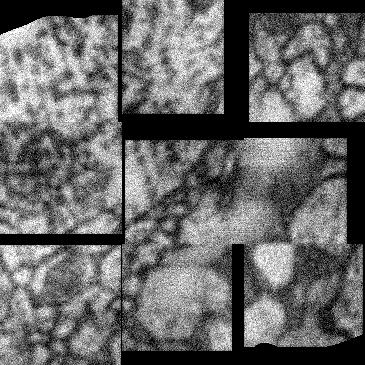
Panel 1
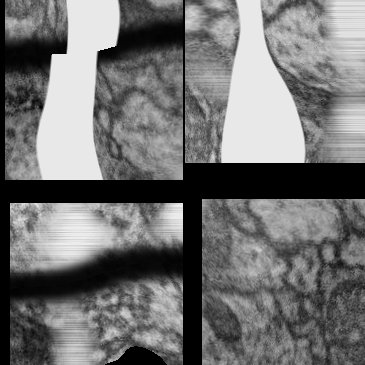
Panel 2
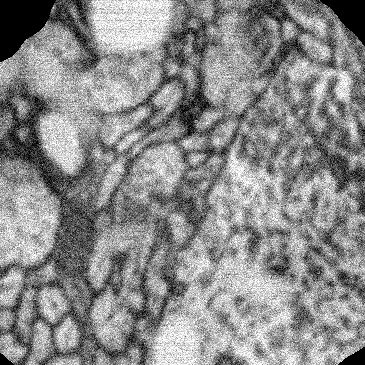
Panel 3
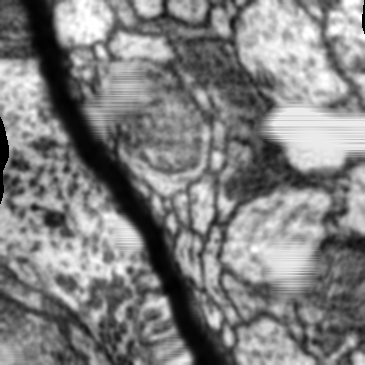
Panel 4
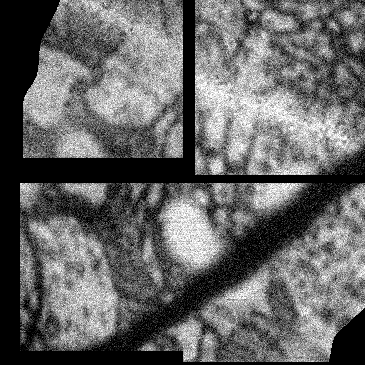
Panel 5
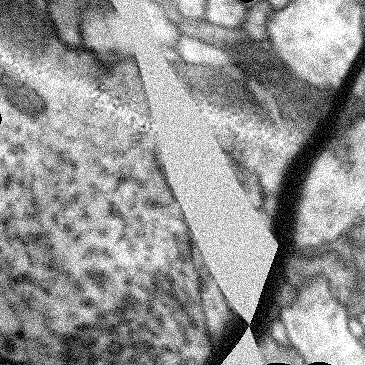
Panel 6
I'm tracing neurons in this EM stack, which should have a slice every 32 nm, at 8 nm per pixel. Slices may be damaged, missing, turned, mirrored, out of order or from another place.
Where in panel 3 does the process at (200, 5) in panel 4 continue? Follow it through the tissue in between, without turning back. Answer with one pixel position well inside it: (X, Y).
(54, 306)

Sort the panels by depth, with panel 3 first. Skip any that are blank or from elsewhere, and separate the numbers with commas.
3, 1, 6, 5, 2, 4

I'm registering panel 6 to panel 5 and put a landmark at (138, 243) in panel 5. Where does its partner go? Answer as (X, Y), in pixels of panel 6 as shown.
(279, 101)

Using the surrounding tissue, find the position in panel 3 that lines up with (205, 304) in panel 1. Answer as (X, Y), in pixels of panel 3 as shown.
(93, 73)

